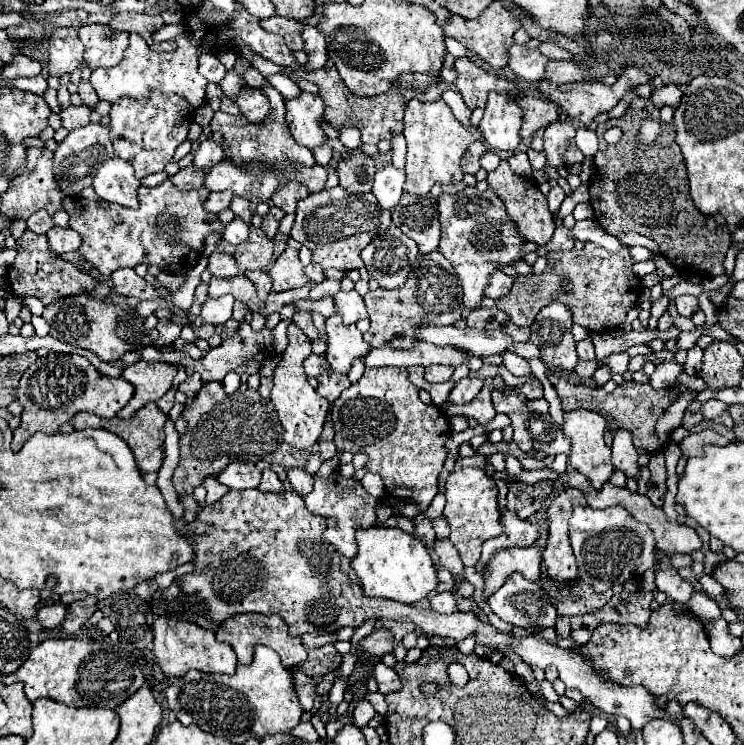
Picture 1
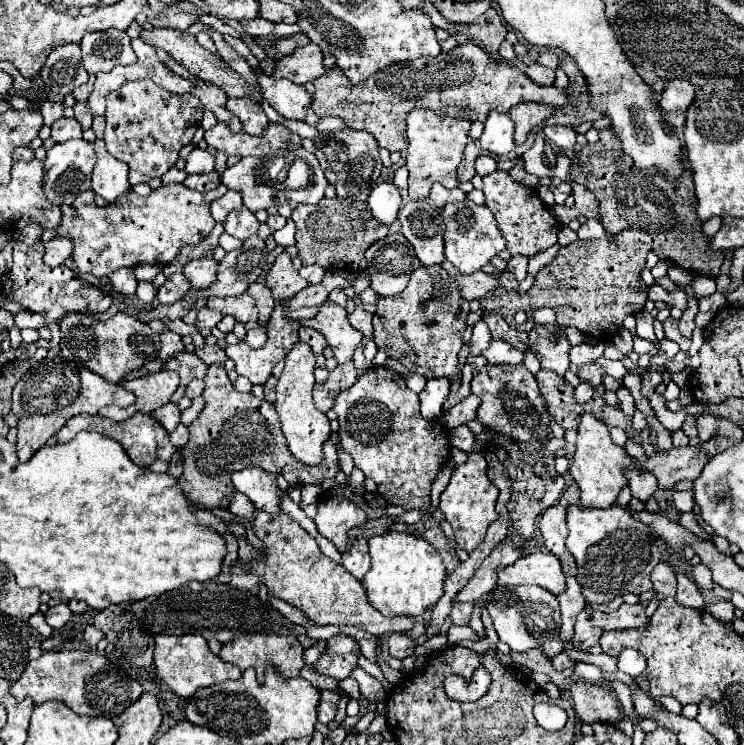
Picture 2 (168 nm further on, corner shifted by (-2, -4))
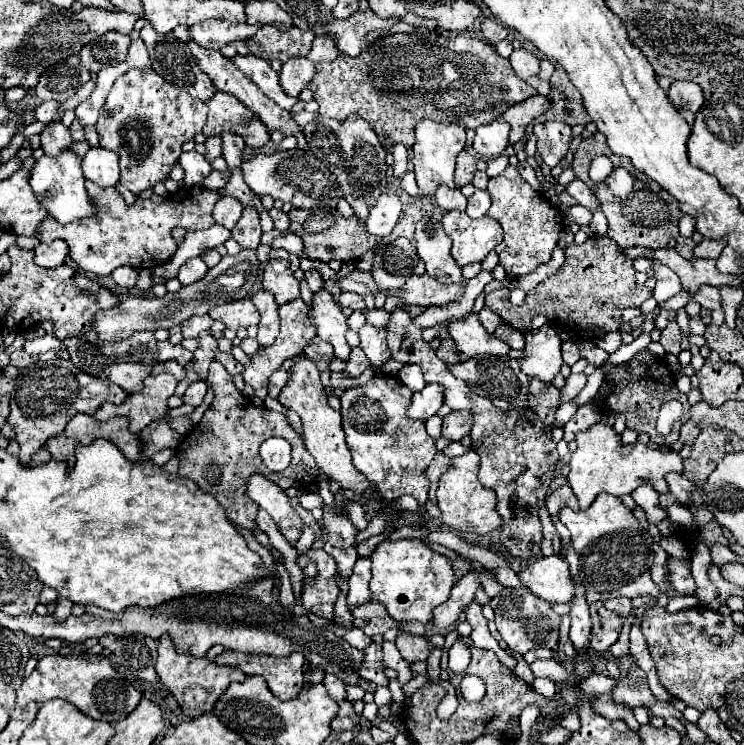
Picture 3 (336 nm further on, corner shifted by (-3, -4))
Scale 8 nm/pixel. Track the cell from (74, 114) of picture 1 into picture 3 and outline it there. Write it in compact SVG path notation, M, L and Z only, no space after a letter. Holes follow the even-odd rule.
M60 120L50 122L40 136L42 136L42 150L48 156L56 156L56 154L60 154L60 150L64 150L72 144L70 130Z

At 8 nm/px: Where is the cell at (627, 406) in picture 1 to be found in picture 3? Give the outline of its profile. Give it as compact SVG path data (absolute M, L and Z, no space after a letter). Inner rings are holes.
M538 378L530 380L530 392L528 392L528 400L530 400L530 408L540 416L540 420L546 426L554 426L556 422L556 408L560 404L560 390L554 388L552 384L544 384Z

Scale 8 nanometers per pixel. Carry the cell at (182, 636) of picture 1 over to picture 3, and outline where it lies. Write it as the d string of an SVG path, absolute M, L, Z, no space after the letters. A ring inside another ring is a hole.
M164 634L158 640L158 660L156 660L156 672L160 676L160 680L164 682L164 686L174 694L176 702L180 704L182 712L190 718L198 718L204 712L210 712L214 702L220 698L222 690L236 680L244 680L246 676L232 666L218 666L214 662L210 662L206 656L196 658L192 654L180 654L174 648L174 642L170 640L168 634Z

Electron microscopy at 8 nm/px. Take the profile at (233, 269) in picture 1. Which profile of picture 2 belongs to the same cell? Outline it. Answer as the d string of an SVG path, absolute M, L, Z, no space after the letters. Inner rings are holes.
M199 258L191 260L185 268L183 274L191 282L191 288L207 288L215 282L215 272L217 272L217 262L213 258Z

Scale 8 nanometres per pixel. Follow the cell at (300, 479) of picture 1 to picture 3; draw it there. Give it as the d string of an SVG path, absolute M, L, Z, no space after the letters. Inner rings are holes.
M304 524L304 528L302 528L302 536L300 536L300 540L298 540L294 546L296 546L300 552L306 552L306 550L312 546L314 538L316 538L314 530L312 530L308 524Z

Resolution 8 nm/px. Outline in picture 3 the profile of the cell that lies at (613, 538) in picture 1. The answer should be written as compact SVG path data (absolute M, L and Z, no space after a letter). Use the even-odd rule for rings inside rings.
M600 494L588 510L574 512L570 508L562 508L560 522L570 530L572 546L580 556L578 578L586 588L588 602L616 596L662 596L660 588L650 580L650 566L654 562L654 540L634 518L632 510L622 504L620 498Z

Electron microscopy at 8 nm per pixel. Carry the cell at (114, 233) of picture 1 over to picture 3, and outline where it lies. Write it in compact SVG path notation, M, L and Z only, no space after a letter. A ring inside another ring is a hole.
M86 182L86 190L90 196L90 202L96 206L96 214L70 224L60 224L58 220L48 216L44 222L40 222L38 238L44 244L50 244L58 238L64 240L70 248L70 258L84 272L92 272L96 276L110 276L112 270L120 266L146 270L146 268L166 264L176 252L172 228L182 226L188 232L210 228L214 224L214 218L212 218L214 204L222 196L220 192L212 192L202 186L192 186L192 188L180 188L178 192L168 194L162 204L138 198L132 206L128 206L124 198L116 192L116 188L100 190L92 182Z

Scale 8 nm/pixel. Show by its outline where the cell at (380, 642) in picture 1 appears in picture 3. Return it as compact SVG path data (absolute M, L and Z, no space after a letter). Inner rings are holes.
M400 632L396 636L396 646L398 646L402 658L408 664L414 664L418 660L426 660L428 658L428 652L432 648L432 644L430 644L428 638L414 636L414 634L408 634L408 632Z

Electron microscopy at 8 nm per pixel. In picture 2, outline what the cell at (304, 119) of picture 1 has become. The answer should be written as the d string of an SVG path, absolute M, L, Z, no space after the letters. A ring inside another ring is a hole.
M255 72L255 74L265 100L281 116L293 120L305 120L305 112L311 106L311 94L303 86L297 86L287 78L273 78L263 72Z

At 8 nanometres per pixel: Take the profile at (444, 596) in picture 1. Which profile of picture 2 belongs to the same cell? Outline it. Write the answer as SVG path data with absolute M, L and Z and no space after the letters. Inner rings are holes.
M459 602L459 604L455 604L453 606L453 610L451 610L451 620L453 620L453 624L457 624L457 626L465 626L465 624L469 624L469 620L471 620L471 612L473 612L473 606L471 604L463 604L463 602Z

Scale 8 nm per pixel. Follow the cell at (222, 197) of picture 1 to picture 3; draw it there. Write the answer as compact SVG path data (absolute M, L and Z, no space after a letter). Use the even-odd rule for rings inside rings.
M222 196L214 206L214 220L216 220L216 224L222 224L228 230L232 230L232 226L238 222L242 210L244 210L244 206L234 196Z

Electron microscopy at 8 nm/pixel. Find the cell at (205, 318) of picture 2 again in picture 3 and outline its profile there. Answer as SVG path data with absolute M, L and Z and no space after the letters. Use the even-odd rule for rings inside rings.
M204 314L204 316L192 316L192 318L188 318L186 322L182 322L182 334L184 334L186 338L196 338L200 332L210 330L212 322L214 322L214 320L212 320L208 314Z

